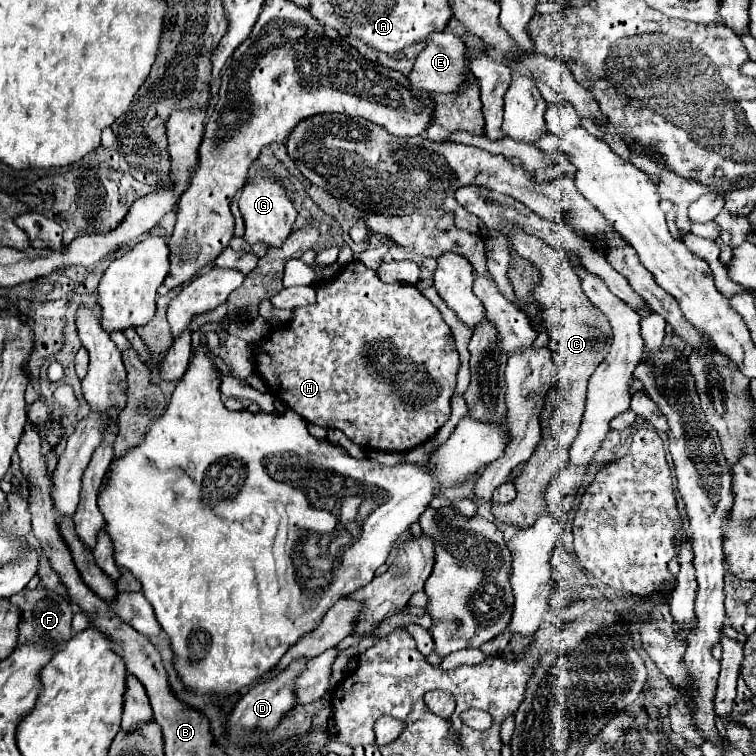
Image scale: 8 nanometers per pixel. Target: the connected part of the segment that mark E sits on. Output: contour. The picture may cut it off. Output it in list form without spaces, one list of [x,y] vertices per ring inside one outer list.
[[[450,31],[444,33],[432,33],[428,39],[424,39],[426,47],[418,53],[416,63],[412,71],[408,73],[408,79],[414,87],[424,91],[436,91],[436,93],[452,93],[452,89],[458,89],[458,85],[464,81],[464,57],[466,57],[466,45],[460,37],[452,35]]]

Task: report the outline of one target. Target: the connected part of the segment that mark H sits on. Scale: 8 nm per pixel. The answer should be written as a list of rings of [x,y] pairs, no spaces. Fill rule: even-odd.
[[[352,261],[344,265],[336,277],[326,279],[316,287],[318,301],[314,305],[306,307],[296,307],[294,317],[290,323],[280,325],[272,329],[262,341],[254,345],[254,369],[256,373],[266,381],[270,387],[272,395],[280,401],[284,401],[292,411],[296,411],[304,421],[316,423],[320,427],[336,427],[346,433],[346,437],[366,449],[376,449],[376,451],[406,451],[412,447],[418,447],[426,443],[436,431],[450,419],[450,397],[454,395],[456,389],[456,373],[460,369],[460,357],[456,351],[456,343],[452,337],[450,327],[444,323],[440,311],[414,287],[414,285],[404,285],[404,283],[382,283],[378,273],[374,269],[368,269],[360,261]]]

